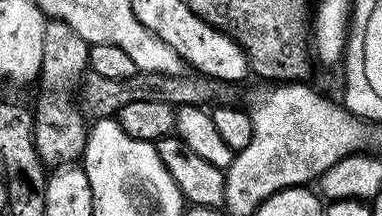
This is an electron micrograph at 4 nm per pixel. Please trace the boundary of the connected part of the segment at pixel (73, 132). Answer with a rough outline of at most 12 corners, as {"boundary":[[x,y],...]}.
{"boundary":[[64,21],[44,23],[34,146],[45,167],[83,154],[88,124],[57,100],[88,68],[89,43]]}

